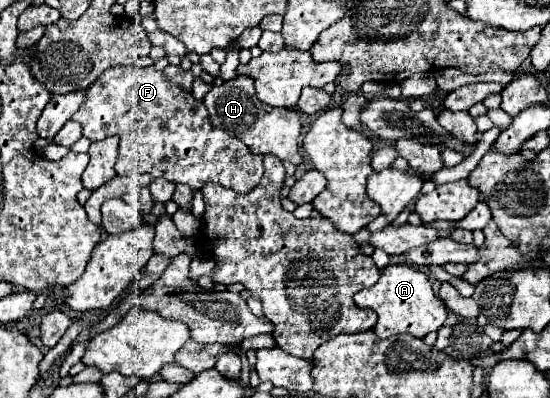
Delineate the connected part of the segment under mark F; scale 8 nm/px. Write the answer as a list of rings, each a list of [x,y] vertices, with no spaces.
[[[116,65],[106,69],[88,87],[86,99],[80,105],[74,121],[82,125],[82,135],[90,139],[90,143],[102,141],[112,135],[120,137],[118,158],[114,167],[118,175],[148,173],[150,177],[164,177],[170,183],[184,183],[192,189],[202,189],[206,183],[220,183],[222,187],[234,189],[236,193],[248,193],[260,183],[260,177],[264,173],[262,155],[250,153],[250,149],[234,135],[224,133],[222,129],[214,129],[202,101],[196,101],[190,91],[184,91],[176,83],[168,81],[164,73],[156,71],[154,67]]]

